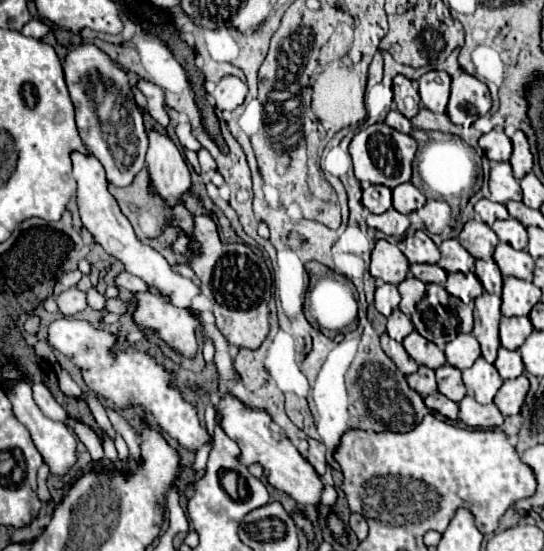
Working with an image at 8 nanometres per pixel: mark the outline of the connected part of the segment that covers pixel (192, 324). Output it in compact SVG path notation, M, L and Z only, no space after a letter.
M136 292L136 304L132 310L132 322L144 330L154 332L162 342L166 342L168 348L172 348L174 352L192 358L198 352L198 340L196 340L196 330L202 328L200 316L196 312L192 312L190 308L178 308L172 304L166 304L164 300L160 300L158 296L150 294L150 292Z

